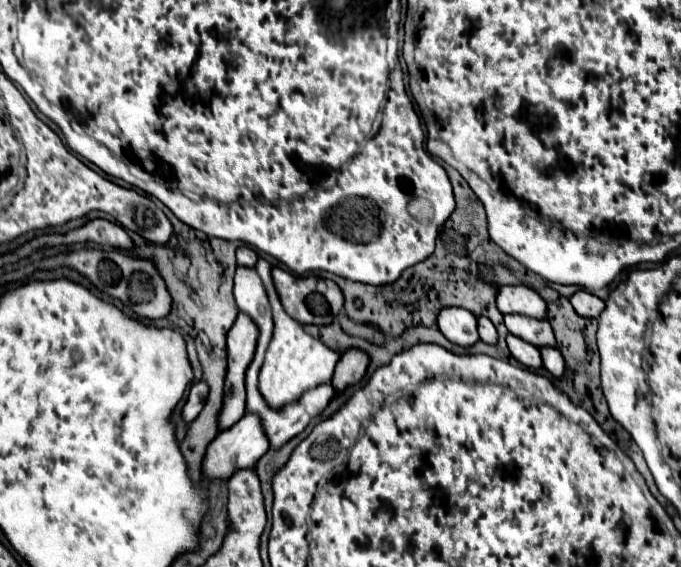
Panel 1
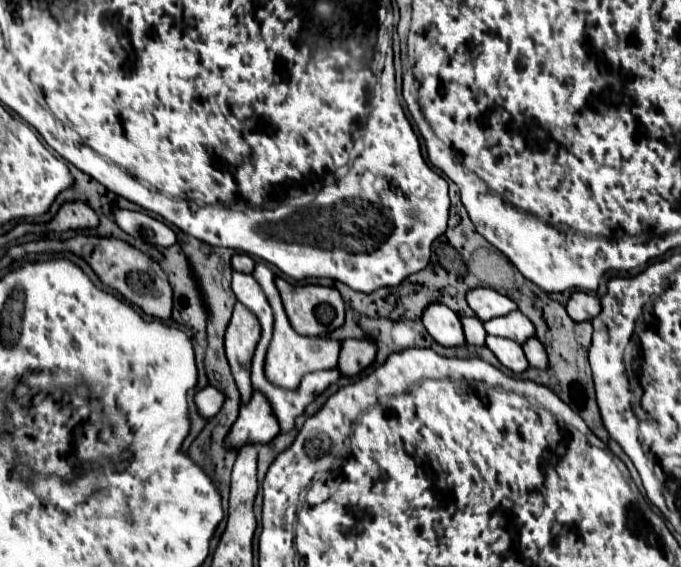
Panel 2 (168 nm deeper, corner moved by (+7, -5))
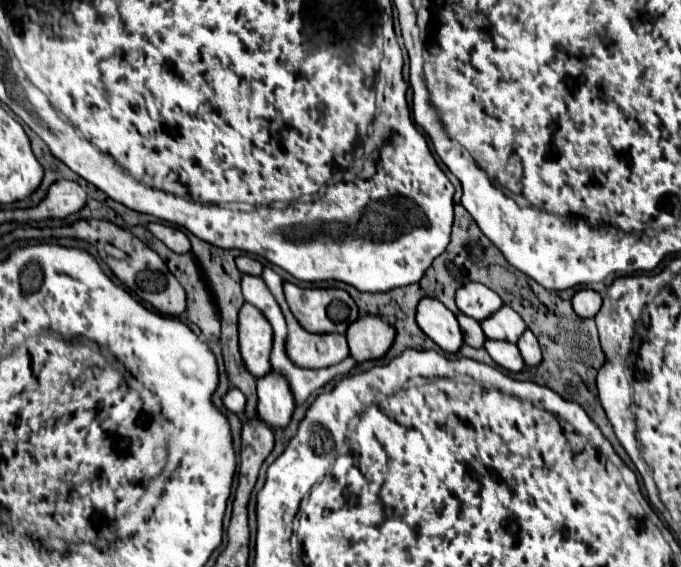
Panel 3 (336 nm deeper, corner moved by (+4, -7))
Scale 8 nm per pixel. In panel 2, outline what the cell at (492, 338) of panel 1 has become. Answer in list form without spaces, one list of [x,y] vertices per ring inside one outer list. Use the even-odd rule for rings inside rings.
[[[475,316],[461,318],[461,326],[463,326],[463,334],[465,334],[467,344],[471,344],[471,346],[483,346],[485,344],[487,332],[483,330],[483,322],[479,318],[475,318]]]

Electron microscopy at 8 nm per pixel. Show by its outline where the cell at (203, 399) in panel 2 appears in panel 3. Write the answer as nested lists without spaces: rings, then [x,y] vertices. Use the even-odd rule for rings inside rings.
[[[230,388],[230,392],[226,392],[226,396],[222,398],[222,402],[224,402],[226,410],[230,410],[234,414],[242,414],[246,398],[244,398],[244,394],[238,388]]]

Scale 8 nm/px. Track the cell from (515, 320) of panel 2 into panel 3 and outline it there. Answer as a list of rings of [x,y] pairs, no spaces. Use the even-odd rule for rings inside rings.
[[[502,306],[500,312],[490,316],[488,320],[480,322],[486,338],[492,340],[508,340],[508,342],[518,342],[518,338],[524,334],[526,324],[520,320],[520,314],[516,314],[510,306]]]

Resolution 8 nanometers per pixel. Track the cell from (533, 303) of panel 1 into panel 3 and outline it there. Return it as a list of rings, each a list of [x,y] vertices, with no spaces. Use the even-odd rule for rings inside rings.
[[[468,282],[456,292],[456,304],[462,314],[478,322],[486,320],[488,316],[492,316],[494,312],[498,312],[504,306],[502,298],[496,292],[476,282]]]

